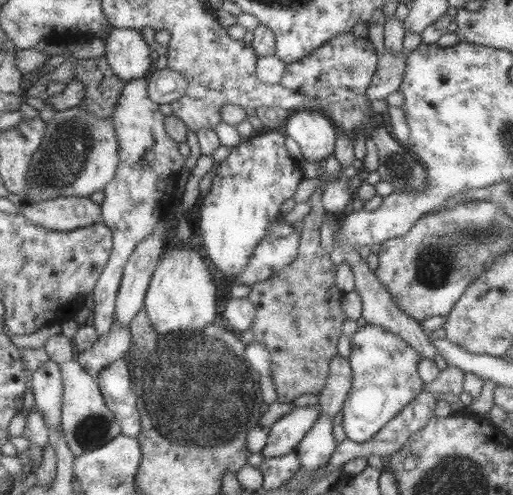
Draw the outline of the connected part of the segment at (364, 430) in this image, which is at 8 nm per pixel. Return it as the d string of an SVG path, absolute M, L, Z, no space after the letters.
M376 325L357 327L350 335L351 350L347 357L352 371L351 389L342 402L341 426L350 441L368 441L385 423L412 401L422 390L416 366L420 354L397 335Z

